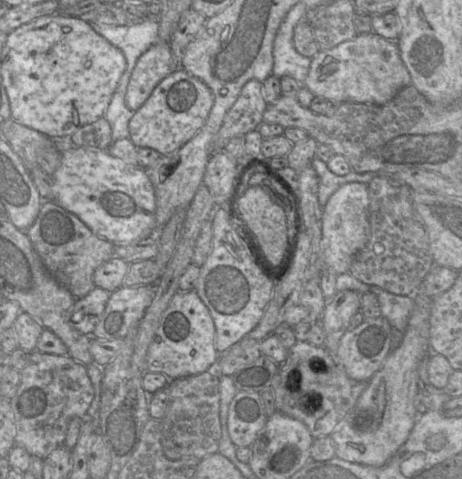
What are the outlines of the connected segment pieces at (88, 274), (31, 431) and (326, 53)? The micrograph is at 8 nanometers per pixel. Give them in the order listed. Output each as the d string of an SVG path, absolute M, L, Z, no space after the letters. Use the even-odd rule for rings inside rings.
M42 201L33 225L26 230L46 270L76 298L83 298L94 287L95 270L115 256L115 245L96 235L79 217L54 201Z
M34 350L30 354L28 365L20 374L20 385L10 399L16 425L15 445L24 447L31 455L44 460L54 449L64 444L70 420L75 417L83 419L86 416L95 391L86 366L68 354L55 355Z
M374 31L357 34L329 50L319 50L312 58L308 75L303 83L314 96L328 101L385 105L404 87L411 84L411 76L404 65L396 41L379 36Z

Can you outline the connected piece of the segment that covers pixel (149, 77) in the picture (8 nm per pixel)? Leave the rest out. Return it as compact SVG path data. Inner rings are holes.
M158 41L153 44L138 58L133 68L125 95L127 107L137 111L158 83L178 68L169 43Z

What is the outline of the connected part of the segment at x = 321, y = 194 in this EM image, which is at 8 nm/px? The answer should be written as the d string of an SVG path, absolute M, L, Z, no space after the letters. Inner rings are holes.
M318 157L313 159L311 166L314 168L319 178L318 201L321 208L326 205L330 196L343 184L349 182L361 182L368 185L376 175L374 172L361 174L352 170L345 176L339 176L330 171L327 163Z

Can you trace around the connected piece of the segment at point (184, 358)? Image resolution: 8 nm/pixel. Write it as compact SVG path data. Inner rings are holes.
M179 290L163 312L156 335L148 347L147 371L162 373L174 380L209 370L219 357L214 348L214 337L214 321L197 292Z

